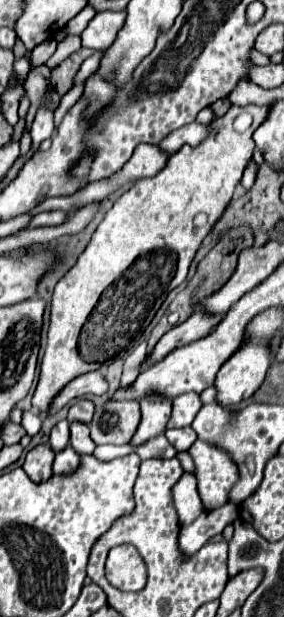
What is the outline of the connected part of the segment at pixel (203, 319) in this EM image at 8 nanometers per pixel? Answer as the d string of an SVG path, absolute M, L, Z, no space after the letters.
M195 311L187 321L183 321L181 325L169 329L159 343L153 347L153 351L145 357L145 361L141 363L141 371L145 371L149 365L161 361L165 355L169 355L173 349L183 347L191 341L201 339L203 335L207 335L217 323L221 321L221 315L207 315L203 311Z

